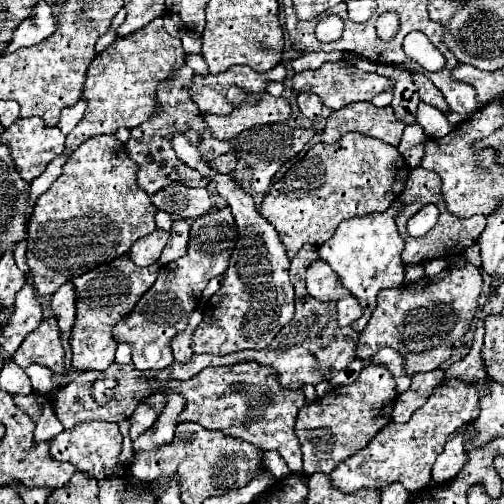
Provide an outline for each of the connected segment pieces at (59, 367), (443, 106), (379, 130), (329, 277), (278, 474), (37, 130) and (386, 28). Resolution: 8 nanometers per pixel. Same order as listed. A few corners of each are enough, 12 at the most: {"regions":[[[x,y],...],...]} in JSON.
{"regions":[[[51,316],[25,336],[11,358],[25,368],[47,366],[65,386],[63,348]],[[413,74],[425,104],[449,110],[441,90],[425,74]],[[355,102],[329,114],[323,142],[357,130],[397,146],[405,122],[391,106]],[[323,260],[307,268],[307,292],[321,302],[347,296]],[[275,452],[263,456],[263,464],[273,476],[285,478],[291,474],[283,458]],[[39,116],[1,138],[29,182],[65,150],[65,134]],[[395,12],[381,14],[377,36],[391,40],[399,30]]]}

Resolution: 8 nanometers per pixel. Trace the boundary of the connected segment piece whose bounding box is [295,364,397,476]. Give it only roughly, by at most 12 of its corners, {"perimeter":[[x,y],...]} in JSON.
{"perimeter":[[371,364],[299,408],[303,474],[329,474],[391,422],[393,374]]}

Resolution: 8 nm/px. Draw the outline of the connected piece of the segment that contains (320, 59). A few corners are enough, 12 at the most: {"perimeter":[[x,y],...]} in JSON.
{"perimeter":[[307,52],[289,58],[295,72],[337,62],[343,52]]}

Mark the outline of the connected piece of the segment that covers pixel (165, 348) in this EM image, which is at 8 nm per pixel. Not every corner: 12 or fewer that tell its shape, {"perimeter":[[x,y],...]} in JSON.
{"perimeter":[[229,208],[193,220],[183,258],[115,326],[139,370],[167,368],[207,282],[229,266]]}

